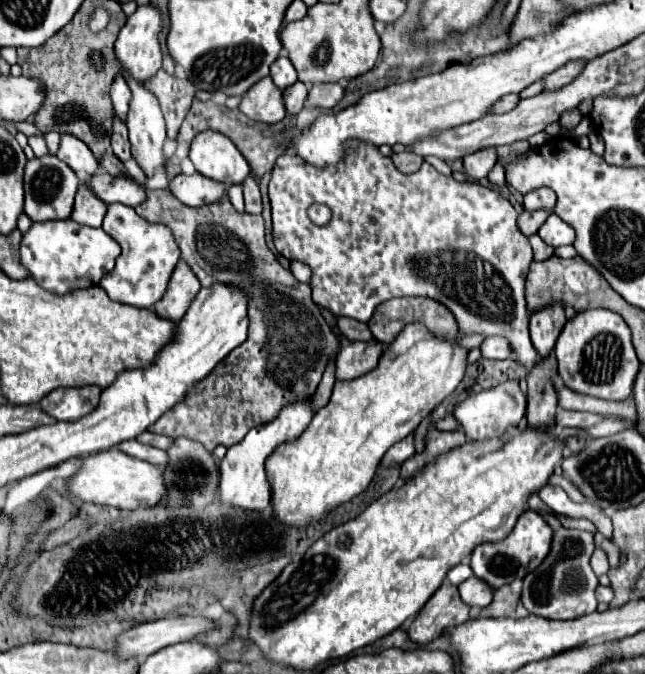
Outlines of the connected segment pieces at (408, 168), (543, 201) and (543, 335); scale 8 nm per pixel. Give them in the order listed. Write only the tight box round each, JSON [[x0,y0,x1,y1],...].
[[391,153,423,173],[523,187,557,211],[529,307,567,359]]

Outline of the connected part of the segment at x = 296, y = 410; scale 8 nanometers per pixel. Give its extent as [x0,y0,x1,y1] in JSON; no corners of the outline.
[221,399,313,513]

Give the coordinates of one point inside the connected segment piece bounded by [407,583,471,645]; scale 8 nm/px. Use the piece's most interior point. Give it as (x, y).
(445, 609)

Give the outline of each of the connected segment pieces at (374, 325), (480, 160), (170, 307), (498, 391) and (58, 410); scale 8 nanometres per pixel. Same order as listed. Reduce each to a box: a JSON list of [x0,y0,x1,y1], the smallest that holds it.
[[369,297,459,345],[463,149,497,181],[155,261,201,323],[453,381,527,441],[39,385,101,421]]

